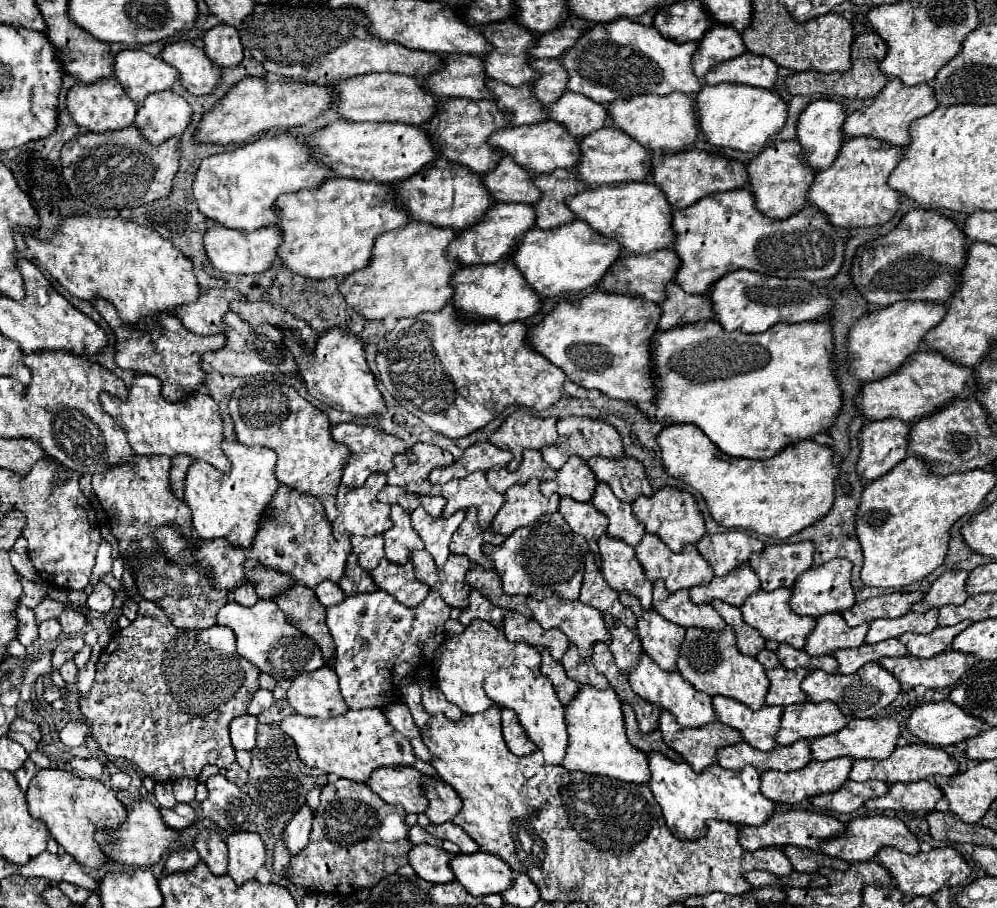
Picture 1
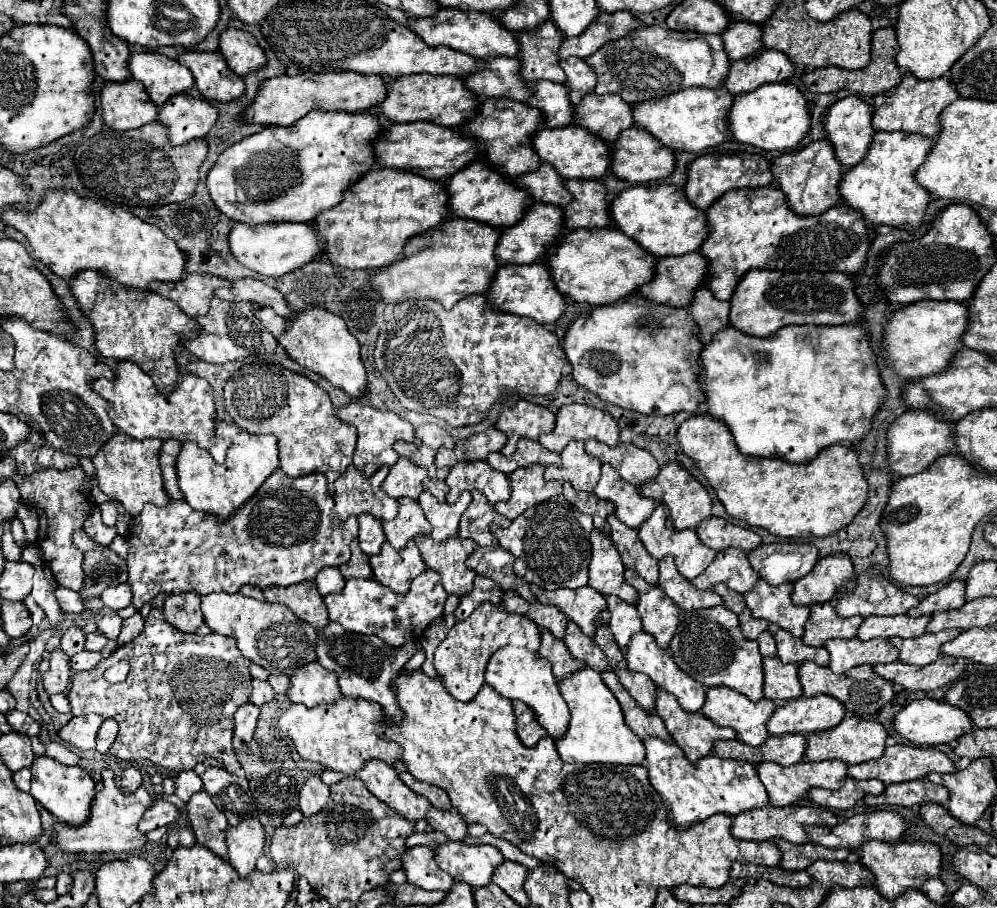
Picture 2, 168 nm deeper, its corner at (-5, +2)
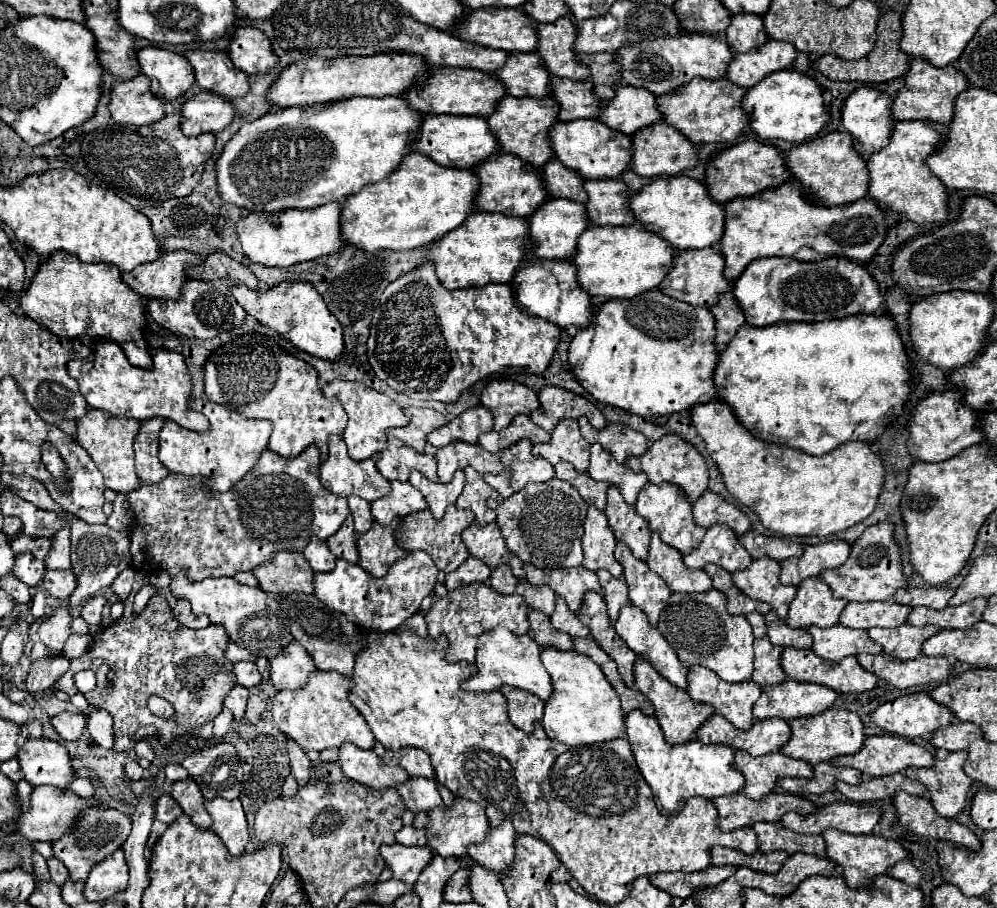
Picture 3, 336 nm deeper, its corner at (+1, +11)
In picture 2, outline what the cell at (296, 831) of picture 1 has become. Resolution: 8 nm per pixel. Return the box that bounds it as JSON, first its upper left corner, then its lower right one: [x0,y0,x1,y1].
[299,775,329,817]

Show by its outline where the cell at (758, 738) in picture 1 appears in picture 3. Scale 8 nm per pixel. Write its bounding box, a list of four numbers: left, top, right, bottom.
[687,666,761,730]

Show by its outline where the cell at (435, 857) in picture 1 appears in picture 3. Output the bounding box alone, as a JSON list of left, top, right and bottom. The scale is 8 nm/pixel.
[381,844,433,884]

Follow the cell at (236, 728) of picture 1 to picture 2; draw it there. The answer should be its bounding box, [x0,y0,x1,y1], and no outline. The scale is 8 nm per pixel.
[235,703,259,743]

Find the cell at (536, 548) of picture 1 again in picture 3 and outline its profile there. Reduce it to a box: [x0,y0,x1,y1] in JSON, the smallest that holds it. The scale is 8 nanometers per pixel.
[497,478,587,570]

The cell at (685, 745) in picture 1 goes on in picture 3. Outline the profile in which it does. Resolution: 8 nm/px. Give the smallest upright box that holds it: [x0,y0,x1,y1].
[635,660,715,744]

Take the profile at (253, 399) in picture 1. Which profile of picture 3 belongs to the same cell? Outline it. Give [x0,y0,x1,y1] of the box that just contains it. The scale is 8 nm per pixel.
[205,334,347,462]

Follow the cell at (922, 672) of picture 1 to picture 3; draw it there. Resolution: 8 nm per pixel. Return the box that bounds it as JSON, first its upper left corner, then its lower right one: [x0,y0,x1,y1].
[857,654,951,688]

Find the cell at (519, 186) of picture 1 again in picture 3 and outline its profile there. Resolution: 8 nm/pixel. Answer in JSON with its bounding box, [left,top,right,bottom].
[541,158,587,202]

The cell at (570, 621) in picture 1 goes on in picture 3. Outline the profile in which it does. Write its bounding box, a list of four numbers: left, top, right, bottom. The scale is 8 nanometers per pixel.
[525,564,601,612]

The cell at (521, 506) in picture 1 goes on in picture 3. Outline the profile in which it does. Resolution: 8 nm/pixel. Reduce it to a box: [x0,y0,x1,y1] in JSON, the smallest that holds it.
[485,440,555,498]

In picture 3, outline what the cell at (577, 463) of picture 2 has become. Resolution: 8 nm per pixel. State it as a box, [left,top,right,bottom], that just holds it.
[533,420,589,472]

